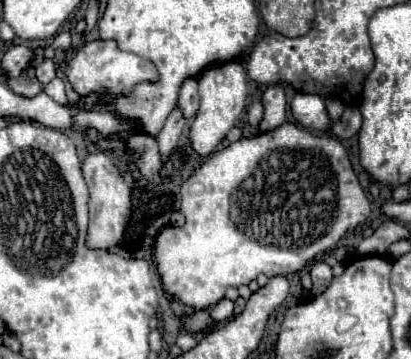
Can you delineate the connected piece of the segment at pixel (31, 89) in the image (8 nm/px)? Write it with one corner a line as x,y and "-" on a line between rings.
27,68
23,70
23,74
19,76
19,94
25,94
25,96
35,96
39,94
43,88
39,84
39,80
35,78
35,68

